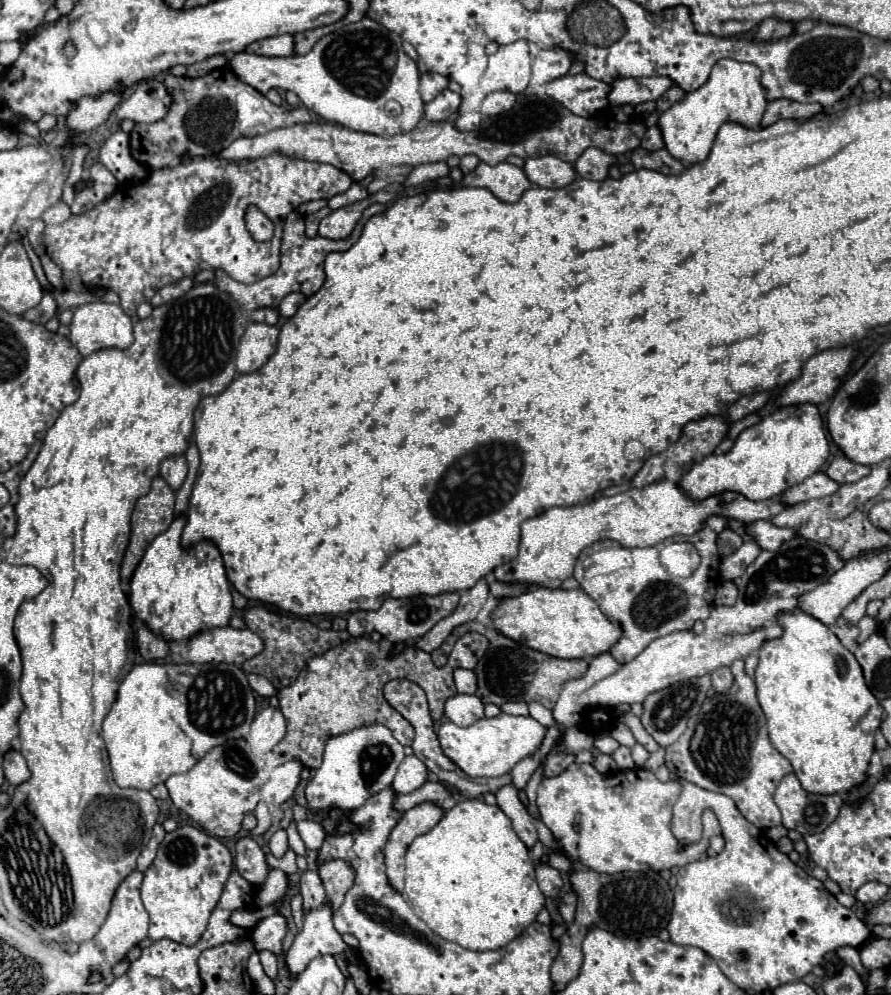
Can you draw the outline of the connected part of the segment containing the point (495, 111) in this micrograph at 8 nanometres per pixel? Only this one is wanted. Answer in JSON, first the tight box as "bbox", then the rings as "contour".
{"bbox":[480,92,516,116],"contour":[[[492,92],[482,102],[480,112],[484,116],[498,116],[498,114],[510,110],[514,106],[514,102],[516,102],[516,96],[512,92]]]}

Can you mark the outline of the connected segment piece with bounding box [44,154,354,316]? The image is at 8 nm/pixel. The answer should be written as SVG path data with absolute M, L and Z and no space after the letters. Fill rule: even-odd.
M272 154L264 160L250 162L246 170L246 160L230 162L220 158L188 158L174 168L158 168L148 174L142 184L120 186L106 202L98 202L88 212L72 214L66 222L58 226L46 226L44 246L52 262L62 270L62 280L68 290L80 288L106 288L120 296L120 306L128 316L136 314L138 304L150 302L150 294L166 284L178 282L182 276L196 276L196 270L224 270L230 278L242 284L254 284L278 270L280 266L280 240L282 222L300 204L346 192L352 186L352 178L320 162L292 160L282 154ZM256 204L276 226L272 240L256 242L244 226L244 210Z

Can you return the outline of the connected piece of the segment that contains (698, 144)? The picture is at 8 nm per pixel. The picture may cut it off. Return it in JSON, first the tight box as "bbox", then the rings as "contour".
{"bbox":[658,58,768,164],"contour":[[[732,58],[720,60],[714,66],[706,84],[702,84],[694,92],[688,92],[672,108],[660,114],[658,126],[662,130],[666,150],[682,162],[696,164],[706,160],[712,150],[716,132],[724,122],[738,122],[746,128],[758,128],[764,108],[768,104],[766,90],[760,84],[760,76],[762,72],[754,64],[738,62]]]}

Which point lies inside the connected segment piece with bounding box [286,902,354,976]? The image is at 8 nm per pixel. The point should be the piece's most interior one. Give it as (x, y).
(318, 937)

